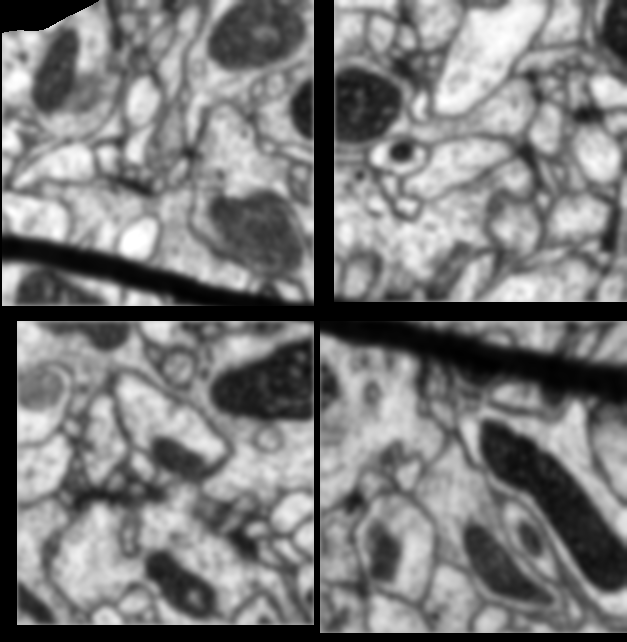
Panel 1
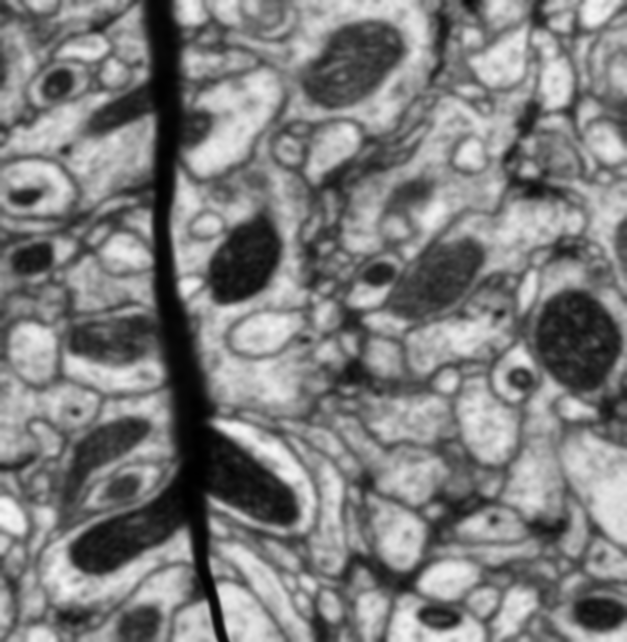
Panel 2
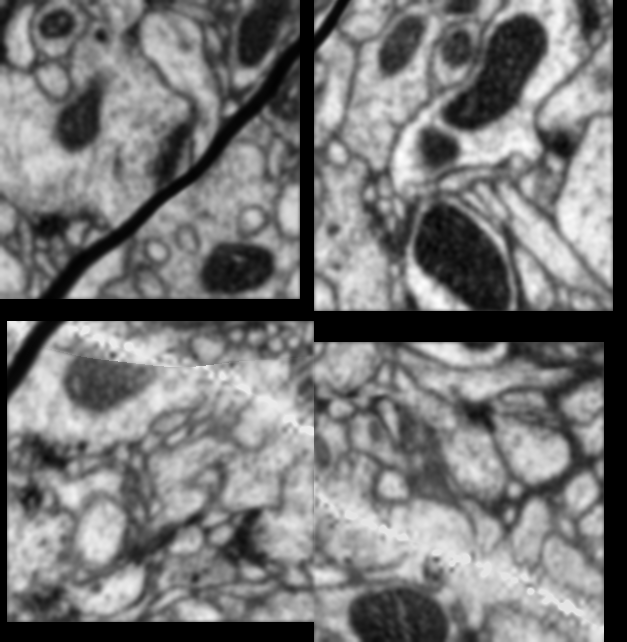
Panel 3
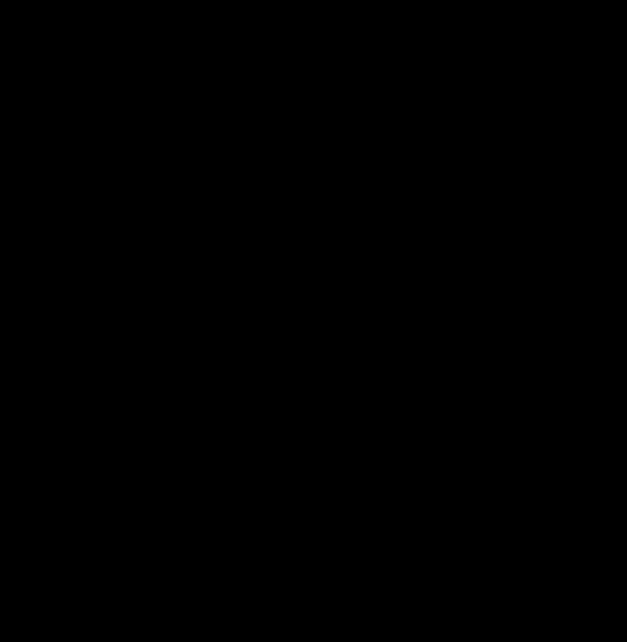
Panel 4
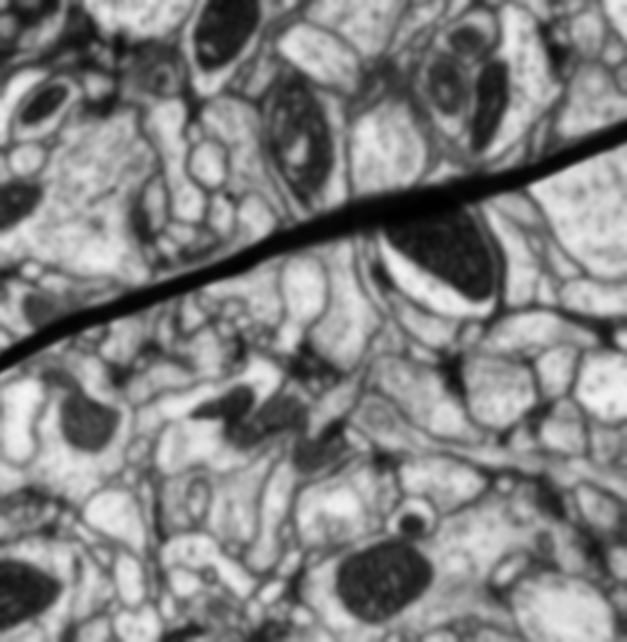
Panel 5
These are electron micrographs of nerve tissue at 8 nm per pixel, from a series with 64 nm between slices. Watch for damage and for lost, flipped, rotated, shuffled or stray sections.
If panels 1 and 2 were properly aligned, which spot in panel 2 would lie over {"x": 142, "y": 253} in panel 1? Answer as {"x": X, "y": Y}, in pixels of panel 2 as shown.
{"x": 456, "y": 157}

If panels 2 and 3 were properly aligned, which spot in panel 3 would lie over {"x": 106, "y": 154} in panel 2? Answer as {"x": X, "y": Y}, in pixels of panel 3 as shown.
{"x": 137, "y": 98}

